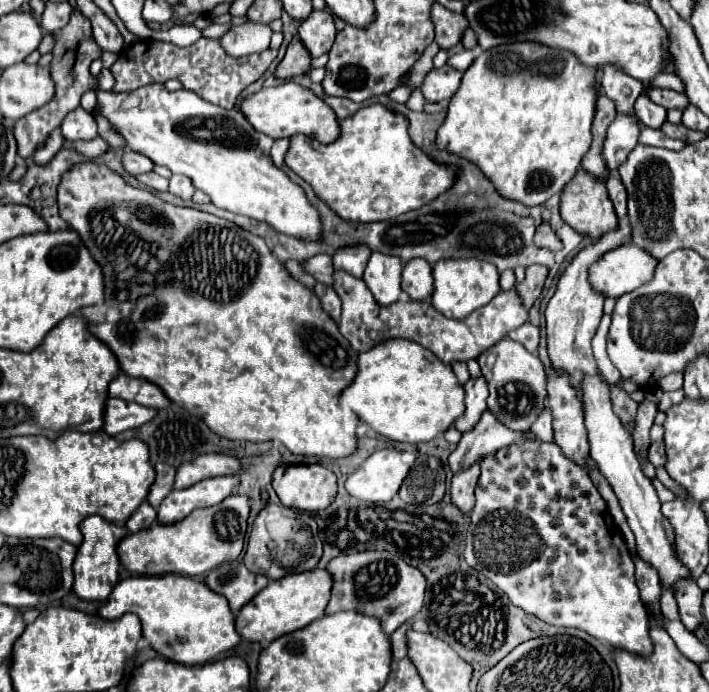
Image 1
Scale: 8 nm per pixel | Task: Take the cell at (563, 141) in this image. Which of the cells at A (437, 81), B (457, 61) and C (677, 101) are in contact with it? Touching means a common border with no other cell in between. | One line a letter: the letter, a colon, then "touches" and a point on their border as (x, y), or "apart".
A: touches (458, 88)
B: touches (470, 63)
C: apart

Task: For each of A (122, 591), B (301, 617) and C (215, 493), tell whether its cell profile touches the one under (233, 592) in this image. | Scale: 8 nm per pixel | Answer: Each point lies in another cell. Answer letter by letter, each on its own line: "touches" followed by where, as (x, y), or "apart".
A: touches (220, 594)
B: touches (252, 597)
C: apart

